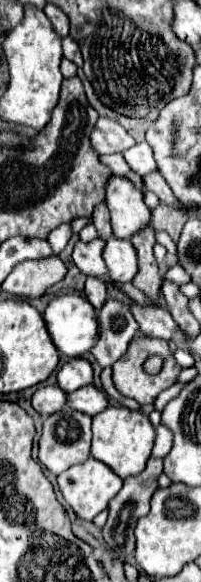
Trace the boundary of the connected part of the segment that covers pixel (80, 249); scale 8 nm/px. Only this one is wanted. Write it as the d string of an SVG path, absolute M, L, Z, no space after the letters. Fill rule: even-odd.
M77 241L75 249L73 249L73 261L75 265L85 273L85 275L93 275L99 277L103 281L111 281L109 273L105 271L105 263L101 259L101 247L105 247L105 243L101 241Z

